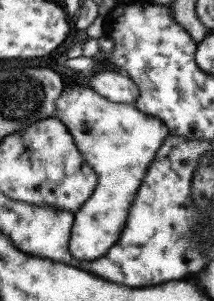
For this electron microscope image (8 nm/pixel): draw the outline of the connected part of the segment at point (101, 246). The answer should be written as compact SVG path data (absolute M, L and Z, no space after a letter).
M92 87L90 89L68 89L64 97L58 101L58 118L60 118L71 130L71 134L76 139L76 145L80 147L80 153L84 153L84 159L98 173L99 184L83 207L75 213L75 224L71 229L71 249L72 256L77 260L92 261L104 257L110 251L110 247L123 235L123 230L128 223L132 209L132 203L138 195L144 177L147 176L148 169L155 164L156 156L164 141L171 135L168 124L159 117L142 113L136 109L134 104L118 103L108 101L100 93L96 93Z

